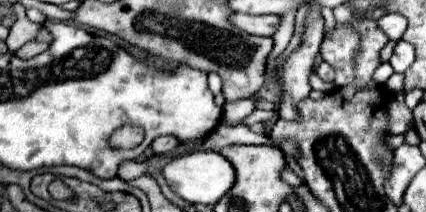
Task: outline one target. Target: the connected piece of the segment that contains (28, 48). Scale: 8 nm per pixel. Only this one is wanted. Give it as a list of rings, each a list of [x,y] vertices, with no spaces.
[[[28,41],[28,43],[24,43],[24,45],[16,51],[16,55],[18,55],[20,59],[30,59],[30,57],[36,57],[38,53],[42,53],[42,51],[46,51],[46,49],[48,49],[46,43],[40,43],[40,41]]]

